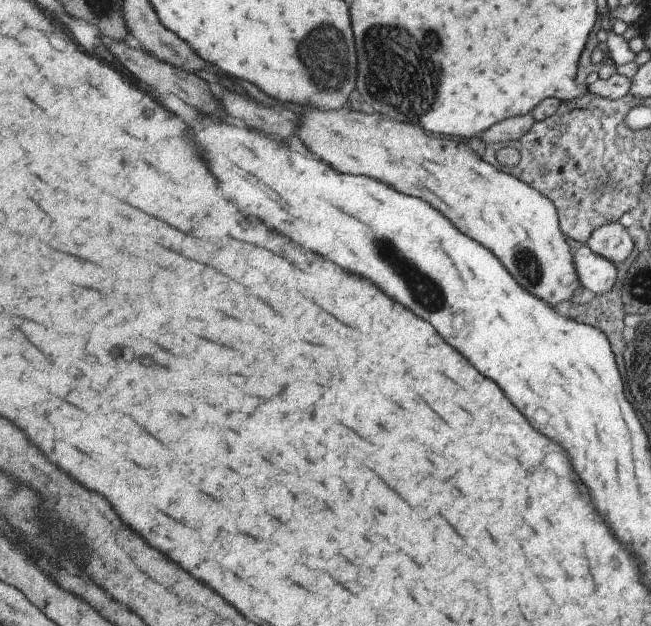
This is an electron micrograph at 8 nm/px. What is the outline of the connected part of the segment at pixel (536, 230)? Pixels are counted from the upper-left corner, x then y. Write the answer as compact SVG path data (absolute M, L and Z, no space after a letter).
M312 108L310 114L304 118L302 138L320 158L326 158L334 166L338 166L338 170L378 178L382 182L390 182L390 186L398 186L404 194L414 194L418 198L426 198L426 202L434 202L434 206L438 206L438 210L442 210L442 214L446 214L454 222L454 226L466 230L466 234L478 238L478 242L482 242L484 246L490 246L490 250L494 250L494 254L498 254L498 258L502 258L502 262L506 262L506 266L514 270L518 282L522 282L522 286L526 286L532 294L538 294L538 298L544 298L546 302L556 306L564 300L572 301L576 296L581 283L572 250L561 226L557 204L548 194L543 194L540 188L530 186L530 182L500 170L492 163L484 162L472 150L472 146L460 146L456 140L446 136L430 136L422 126L410 122L396 122L346 110L322 112Z

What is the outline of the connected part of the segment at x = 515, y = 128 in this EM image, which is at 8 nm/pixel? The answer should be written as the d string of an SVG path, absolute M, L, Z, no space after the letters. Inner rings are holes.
M533 113L520 115L495 124L484 133L484 140L490 143L508 144L529 134L537 124Z

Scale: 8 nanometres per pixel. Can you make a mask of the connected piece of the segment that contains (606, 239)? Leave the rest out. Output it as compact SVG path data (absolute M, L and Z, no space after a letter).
M619 221L603 225L586 243L588 248L618 266L630 256L634 246L630 232Z

